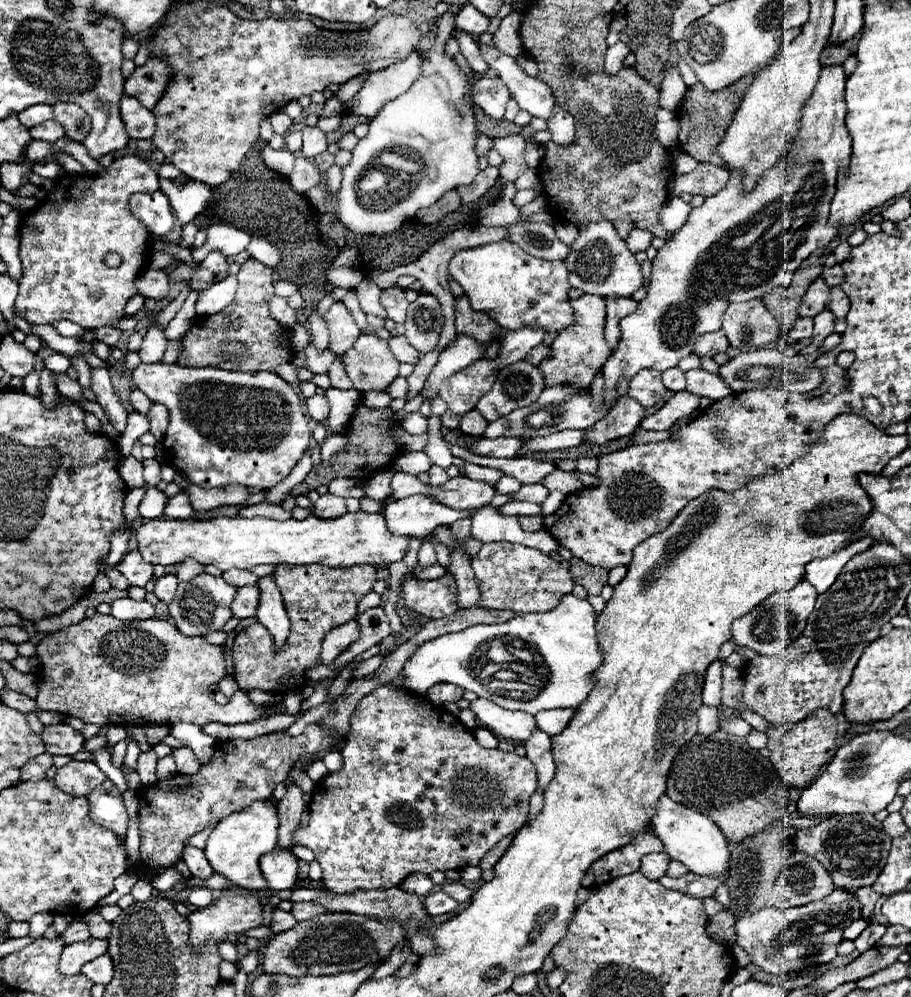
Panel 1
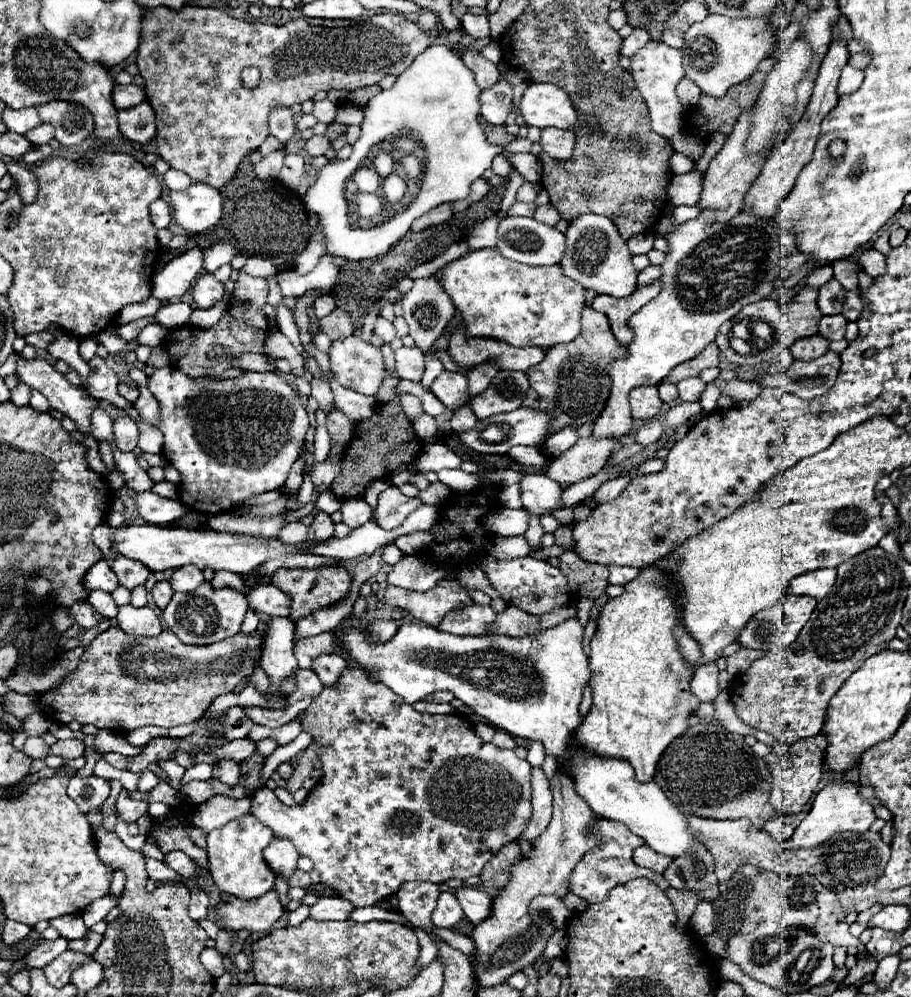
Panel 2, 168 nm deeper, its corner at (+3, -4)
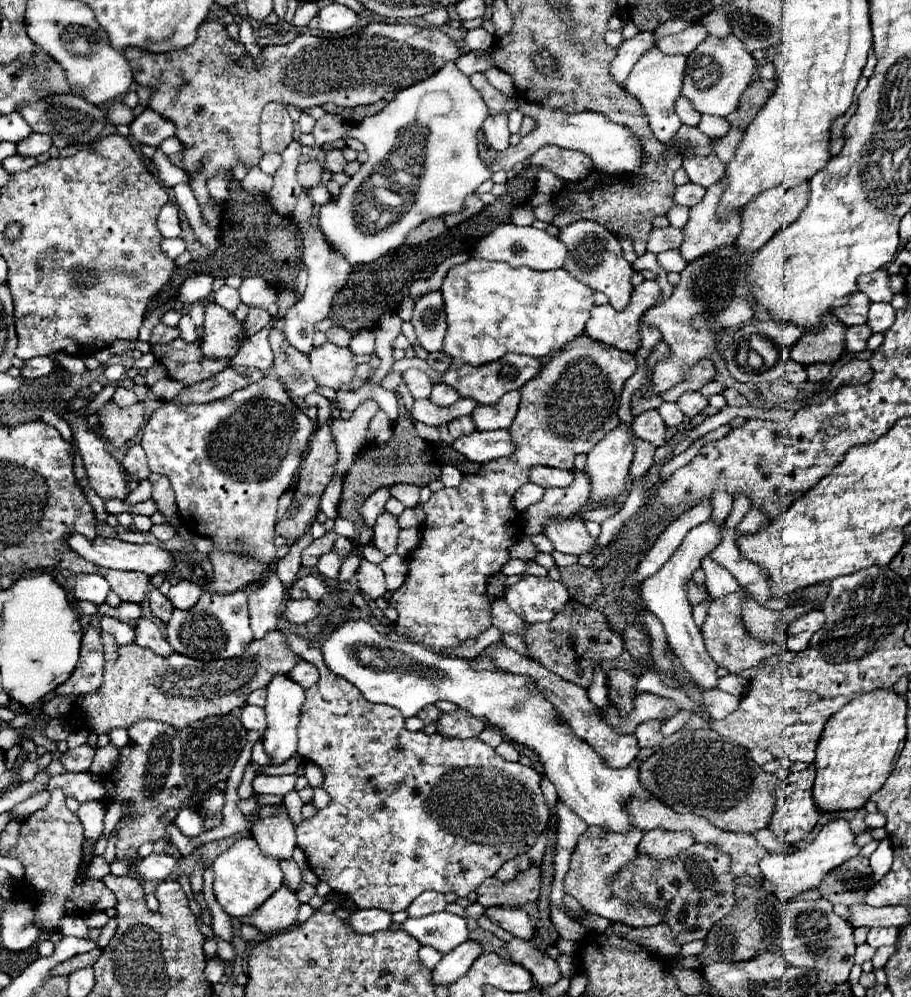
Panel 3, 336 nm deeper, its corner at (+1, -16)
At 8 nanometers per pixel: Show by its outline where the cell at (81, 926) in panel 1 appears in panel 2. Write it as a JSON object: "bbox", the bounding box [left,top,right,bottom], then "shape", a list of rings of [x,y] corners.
{"bbox":[6,938,68,980],"shape":[[[56,938],[56,940],[42,940],[42,944],[38,944],[32,952],[28,952],[24,958],[16,960],[10,968],[10,972],[6,972],[6,980],[10,980],[16,972],[20,970],[32,970],[32,968],[44,968],[50,960],[54,960],[56,956],[60,956],[64,950],[68,948],[68,940],[66,938]]]}

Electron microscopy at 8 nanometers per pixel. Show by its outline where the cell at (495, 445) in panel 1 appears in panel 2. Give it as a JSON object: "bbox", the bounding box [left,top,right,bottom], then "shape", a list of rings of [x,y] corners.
{"bbox":[508,446,550,468],"shape":[[[514,446],[508,452],[508,456],[514,458],[516,462],[520,462],[520,464],[532,466],[532,468],[544,468],[550,462],[550,458],[536,446],[532,446],[532,448],[528,448],[528,446]]]}

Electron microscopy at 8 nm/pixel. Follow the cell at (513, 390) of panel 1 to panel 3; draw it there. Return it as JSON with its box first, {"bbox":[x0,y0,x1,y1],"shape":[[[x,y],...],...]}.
{"bbox":[472,390,520,430],"shape":[[[520,390],[506,392],[496,404],[480,404],[472,412],[472,420],[478,430],[510,428],[520,404]]]}

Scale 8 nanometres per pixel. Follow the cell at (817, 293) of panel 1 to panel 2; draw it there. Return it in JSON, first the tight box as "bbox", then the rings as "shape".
{"bbox":[818,278,846,314],"shape":[[[832,278],[828,284],[824,284],[820,288],[818,308],[824,314],[842,314],[844,300],[846,300],[846,290],[842,288],[842,284],[836,278]]]}

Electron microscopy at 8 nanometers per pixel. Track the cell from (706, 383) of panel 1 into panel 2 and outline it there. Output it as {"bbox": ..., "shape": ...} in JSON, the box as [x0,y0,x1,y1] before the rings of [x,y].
{"bbox":[678,378,706,400],"shape":[[[686,378],[678,382],[678,390],[680,390],[680,400],[698,400],[700,394],[704,392],[706,384],[700,378]]]}

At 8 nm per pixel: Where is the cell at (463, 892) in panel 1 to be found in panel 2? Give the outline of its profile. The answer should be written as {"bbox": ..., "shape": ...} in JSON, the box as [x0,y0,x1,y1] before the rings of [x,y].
{"bbox":[456,888,492,926],"shape":[[[462,888],[456,892],[456,898],[464,910],[464,914],[470,918],[470,922],[476,926],[484,922],[490,916],[492,908],[492,896],[478,888]]]}

